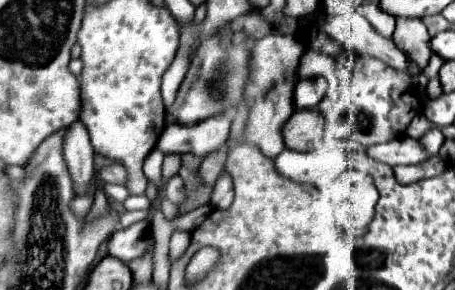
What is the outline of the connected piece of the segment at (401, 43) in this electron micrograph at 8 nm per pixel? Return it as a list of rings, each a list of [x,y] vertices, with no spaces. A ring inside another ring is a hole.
[[[396,20],[396,30],[392,38],[397,48],[405,55],[411,57],[410,52],[412,53],[412,60],[414,59],[420,71],[427,66],[431,57],[430,34],[422,20]]]

